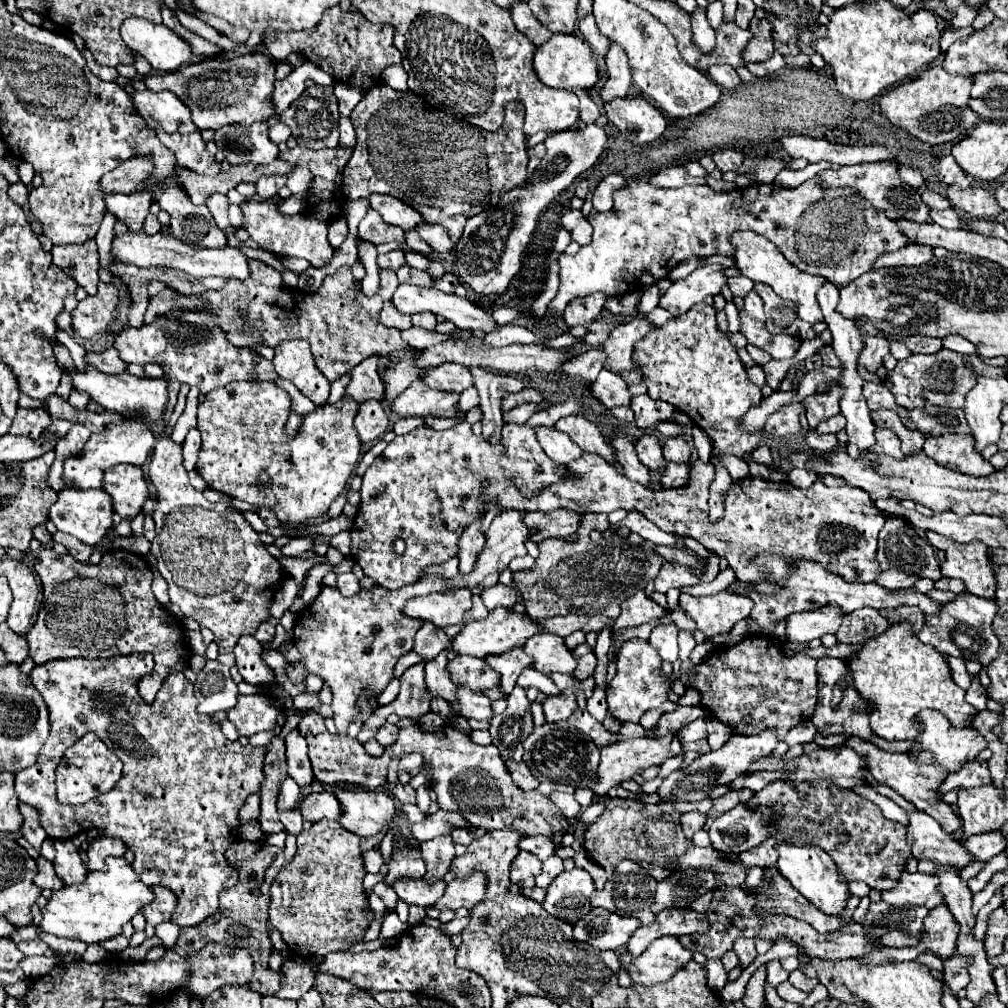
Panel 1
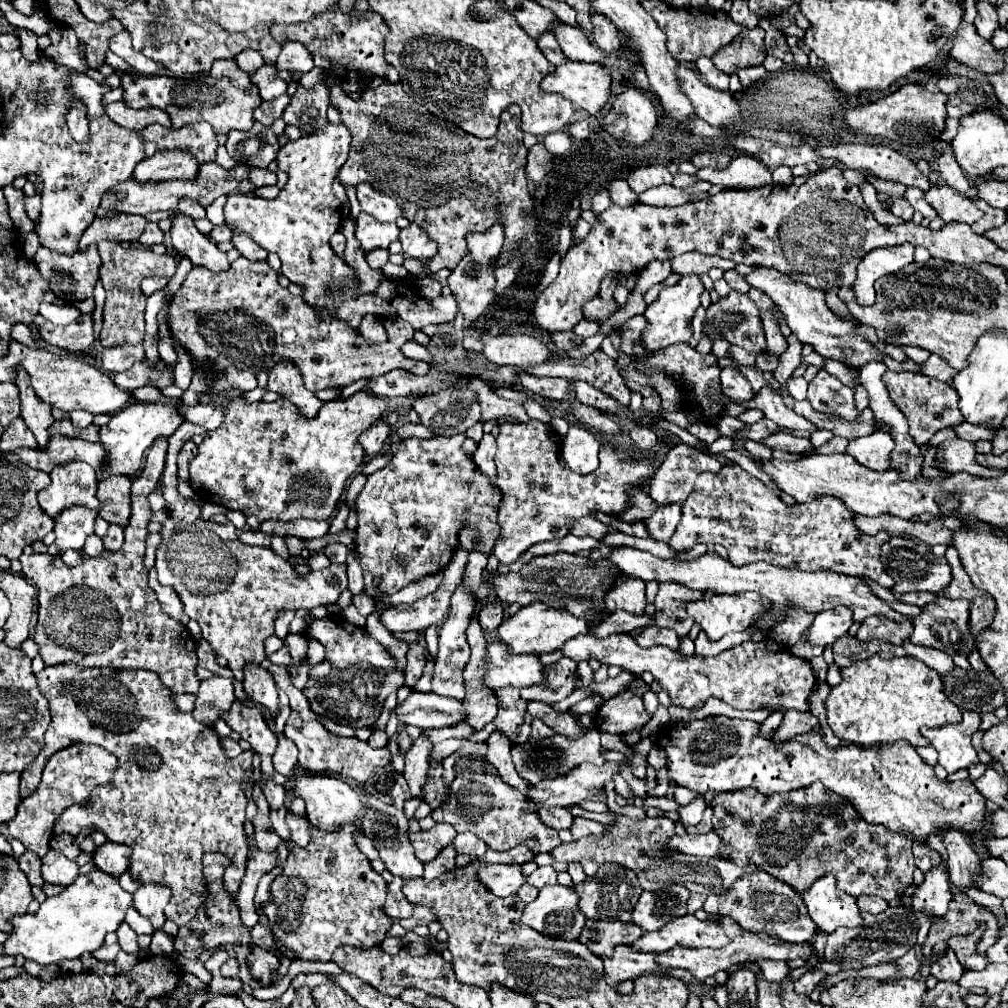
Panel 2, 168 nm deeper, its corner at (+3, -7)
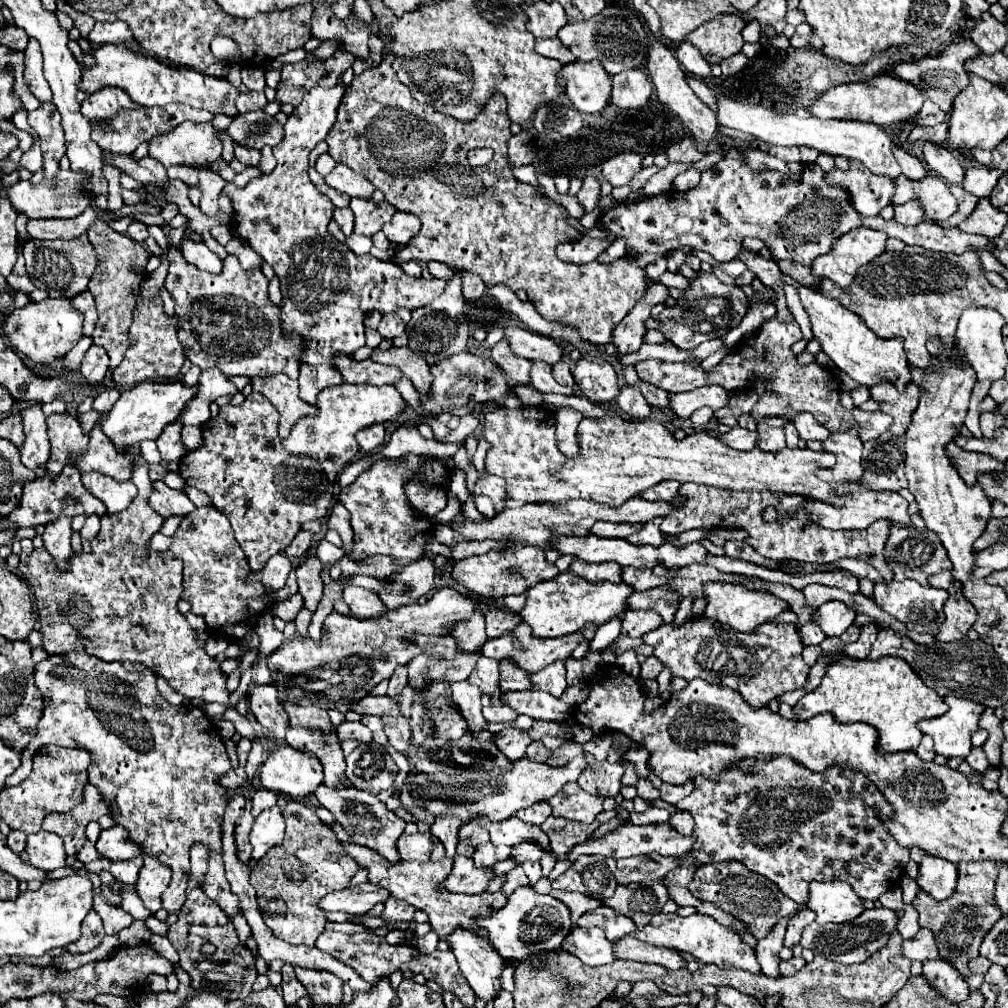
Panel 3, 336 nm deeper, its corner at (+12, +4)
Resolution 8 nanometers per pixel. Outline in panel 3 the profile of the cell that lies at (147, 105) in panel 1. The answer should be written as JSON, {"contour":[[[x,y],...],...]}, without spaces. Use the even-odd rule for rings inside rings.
{"contour":[[[105,86],[103,90],[93,92],[83,104],[81,104],[81,114],[97,122],[101,118],[113,118],[117,114],[117,108],[133,108],[137,106],[131,102],[129,94],[125,90],[115,90],[115,86]]]}

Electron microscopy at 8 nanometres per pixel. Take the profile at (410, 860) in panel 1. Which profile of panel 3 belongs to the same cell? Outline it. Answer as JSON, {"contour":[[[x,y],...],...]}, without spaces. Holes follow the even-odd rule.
{"contour":[[[319,786],[319,790],[315,790],[313,794],[321,806],[325,806],[333,818],[343,826],[343,830],[347,832],[347,836],[351,838],[351,842],[359,844],[359,846],[367,846],[375,852],[379,852],[381,856],[385,856],[389,862],[399,862],[399,852],[397,852],[397,838],[403,834],[405,830],[405,820],[397,818],[383,802],[379,802],[375,796],[371,796],[369,792],[357,790],[357,788],[347,788],[347,790],[331,790],[327,786]]]}

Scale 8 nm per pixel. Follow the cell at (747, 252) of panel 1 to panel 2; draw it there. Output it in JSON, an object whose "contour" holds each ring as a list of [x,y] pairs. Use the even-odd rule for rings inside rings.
{"contour":[[[754,267],[754,271],[750,275],[746,275],[746,281],[764,291],[778,307],[780,311],[784,313],[786,321],[788,321],[788,327],[792,329],[792,333],[802,341],[802,343],[810,343],[822,357],[830,357],[830,359],[836,359],[836,361],[846,361],[842,349],[846,347],[852,347],[856,351],[856,355],[850,359],[850,365],[854,367],[864,367],[868,361],[882,361],[882,355],[892,355],[896,361],[906,361],[906,355],[902,351],[902,347],[896,347],[896,345],[884,345],[878,337],[876,337],[876,331],[868,325],[860,325],[860,323],[852,323],[852,321],[842,321],[840,317],[836,317],[828,307],[826,307],[826,293],[820,291],[820,289],[812,289],[800,281],[794,281],[792,277],[772,269],[772,267]],[[860,327],[860,329],[858,329]],[[852,331],[856,331],[856,337],[852,337]],[[868,341],[872,341],[876,345],[870,347]]]}

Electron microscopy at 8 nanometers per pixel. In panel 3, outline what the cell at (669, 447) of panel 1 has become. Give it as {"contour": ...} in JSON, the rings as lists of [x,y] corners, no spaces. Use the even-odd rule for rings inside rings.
{"contour":[[[667,480],[667,482],[659,482],[659,486],[651,486],[641,496],[649,500],[671,500],[677,494],[679,494],[679,484],[675,480]]]}

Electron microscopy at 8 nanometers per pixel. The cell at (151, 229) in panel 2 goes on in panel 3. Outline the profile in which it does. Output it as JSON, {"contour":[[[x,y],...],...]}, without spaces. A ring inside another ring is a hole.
{"contour":[[[131,222],[131,226],[127,228],[127,236],[129,236],[131,240],[143,244],[145,238],[149,236],[149,234],[147,234],[147,226],[145,226],[143,222]]]}

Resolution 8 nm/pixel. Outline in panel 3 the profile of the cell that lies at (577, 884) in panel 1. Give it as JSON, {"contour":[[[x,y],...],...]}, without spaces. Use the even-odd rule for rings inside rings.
{"contour":[[[521,886],[507,898],[507,904],[499,908],[495,914],[475,916],[475,924],[487,932],[491,946],[505,962],[515,962],[519,958],[517,940],[525,944],[533,944],[539,950],[559,950],[563,938],[571,930],[571,916],[567,906],[557,898],[537,894],[533,892],[531,886]]]}

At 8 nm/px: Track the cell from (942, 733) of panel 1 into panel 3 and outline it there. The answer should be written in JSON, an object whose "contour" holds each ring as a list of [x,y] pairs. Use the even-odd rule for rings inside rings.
{"contour":[[[953,694],[943,698],[949,710],[933,720],[925,720],[919,724],[921,732],[935,740],[937,754],[943,756],[967,756],[971,752],[971,734],[979,730],[979,718],[985,706],[979,702],[963,700]]]}

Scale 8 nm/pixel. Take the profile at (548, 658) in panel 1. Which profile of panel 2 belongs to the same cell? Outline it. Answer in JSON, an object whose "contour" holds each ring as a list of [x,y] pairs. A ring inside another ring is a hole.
{"contour":[[[502,643],[488,645],[488,675],[484,683],[492,689],[500,687],[530,687],[544,681],[546,665],[538,653],[524,653],[520,657],[510,655]]]}

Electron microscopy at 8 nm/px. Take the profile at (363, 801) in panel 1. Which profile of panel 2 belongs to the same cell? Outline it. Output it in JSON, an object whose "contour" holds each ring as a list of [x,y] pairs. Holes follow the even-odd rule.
{"contour":[[[306,775],[306,777],[298,777],[292,785],[292,791],[296,797],[302,797],[306,801],[306,813],[310,823],[316,829],[324,829],[328,833],[334,833],[336,829],[340,829],[340,825],[344,823],[358,823],[366,803],[362,801],[364,795],[350,787],[346,781],[336,779],[336,777],[328,777],[328,775]]]}

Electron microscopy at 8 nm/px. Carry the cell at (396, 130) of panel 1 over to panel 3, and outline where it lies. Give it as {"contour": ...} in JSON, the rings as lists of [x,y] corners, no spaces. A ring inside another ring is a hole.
{"contour":[[[385,50],[383,60],[375,68],[367,68],[363,74],[353,78],[337,110],[337,122],[331,128],[331,134],[327,134],[325,142],[329,144],[329,154],[335,162],[343,162],[351,170],[363,174],[377,190],[385,194],[389,204],[401,212],[411,212],[421,220],[421,230],[415,234],[417,238],[395,252],[397,260],[437,260],[453,270],[477,272],[487,286],[507,284],[511,290],[525,290],[529,302],[543,318],[563,322],[565,326],[575,326],[583,340],[597,346],[609,344],[613,328],[643,296],[647,272],[637,266],[627,252],[611,264],[601,264],[597,260],[579,266],[561,262],[555,254],[557,244],[575,242],[581,232],[567,224],[567,210],[561,204],[547,200],[537,192],[537,186],[521,184],[513,178],[511,164],[507,162],[511,122],[503,94],[493,94],[475,120],[459,122],[425,104],[417,104],[409,88],[399,82],[393,62],[393,54]],[[473,148],[493,148],[495,156],[487,166],[473,168],[467,160],[467,152]]]}

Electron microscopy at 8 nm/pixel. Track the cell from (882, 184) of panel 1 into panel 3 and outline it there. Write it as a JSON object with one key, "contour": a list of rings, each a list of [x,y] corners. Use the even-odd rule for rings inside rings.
{"contour":[[[905,202],[895,206],[895,220],[901,224],[919,224],[923,222],[923,208],[919,206],[919,202]]]}

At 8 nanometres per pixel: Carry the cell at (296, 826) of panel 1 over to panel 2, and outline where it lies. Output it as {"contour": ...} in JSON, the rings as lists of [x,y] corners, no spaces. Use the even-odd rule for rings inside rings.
{"contour":[[[282,807],[282,809],[278,809],[278,811],[272,811],[270,813],[270,823],[272,823],[272,829],[286,841],[288,839],[288,825],[286,825],[286,821],[284,821],[284,817],[286,817],[286,807]]]}

